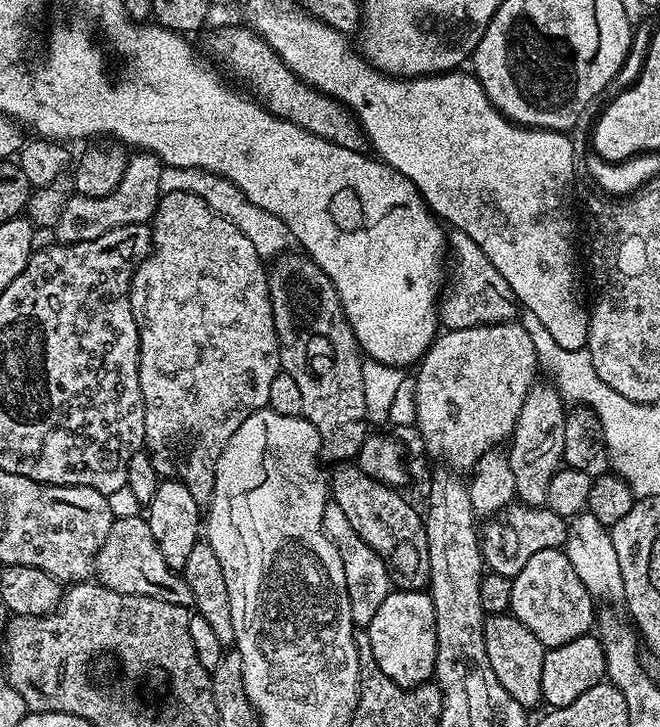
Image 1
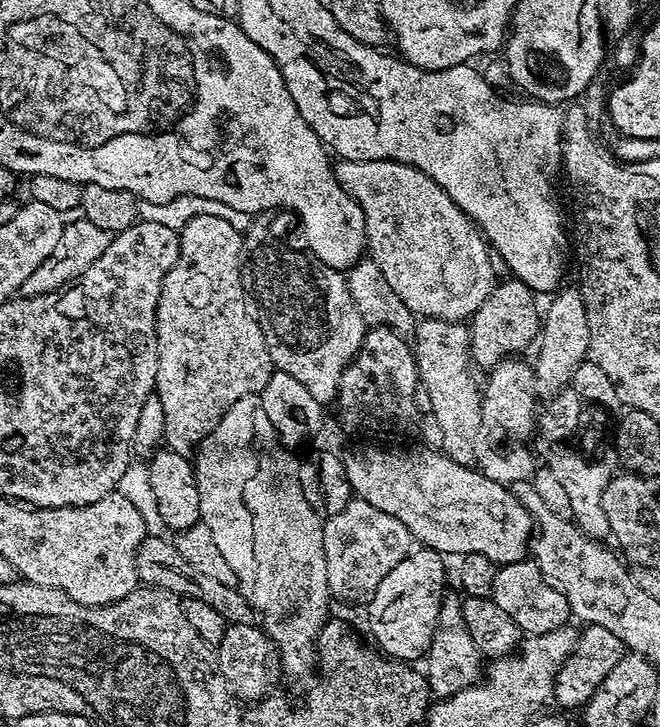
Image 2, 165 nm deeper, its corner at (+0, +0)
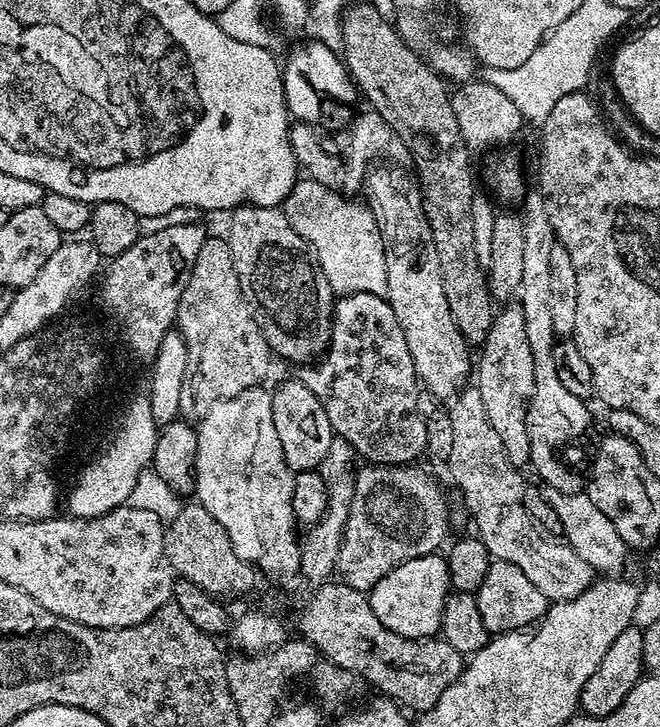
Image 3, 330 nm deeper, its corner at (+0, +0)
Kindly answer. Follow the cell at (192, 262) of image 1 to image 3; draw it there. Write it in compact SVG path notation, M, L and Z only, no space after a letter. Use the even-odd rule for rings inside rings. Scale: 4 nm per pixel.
M205 239L202 250L198 250L190 282L186 282L186 290L182 290L182 298L178 302L175 327L186 342L188 355L180 402L180 416L185 421L199 422L219 400L229 400L242 394L242 390L258 388L265 383L268 367L271 366L272 360L274 361L274 353L264 335L260 333L258 322L252 317L248 299L242 294L242 286L232 265L227 239Z

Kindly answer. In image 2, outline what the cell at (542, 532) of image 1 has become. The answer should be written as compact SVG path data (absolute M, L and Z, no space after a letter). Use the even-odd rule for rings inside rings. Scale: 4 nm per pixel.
M368 444L345 457L345 479L361 500L398 518L413 539L443 556L483 554L498 566L529 555L532 516L511 487L486 478L477 469L460 465L435 447L404 450Z

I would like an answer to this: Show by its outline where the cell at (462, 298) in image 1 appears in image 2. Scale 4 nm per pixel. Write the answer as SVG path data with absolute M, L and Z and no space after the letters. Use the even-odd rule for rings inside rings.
M337 159L334 164L334 180L344 192L356 199L364 215L364 235L370 258L378 270L382 270L382 278L390 282L390 290L402 298L413 316L464 322L474 315L482 302L486 302L494 287L492 264L488 261L489 249L464 211L428 176L397 160ZM408 268L424 269L417 280L411 280Z

